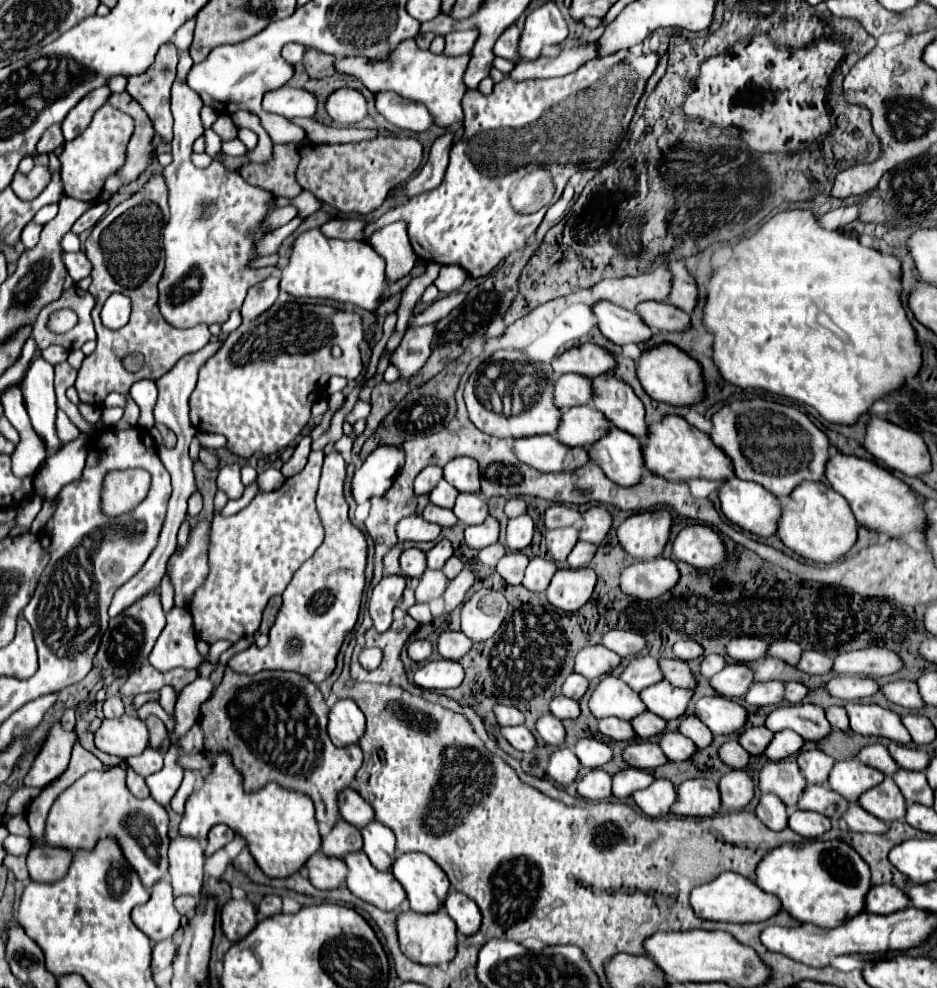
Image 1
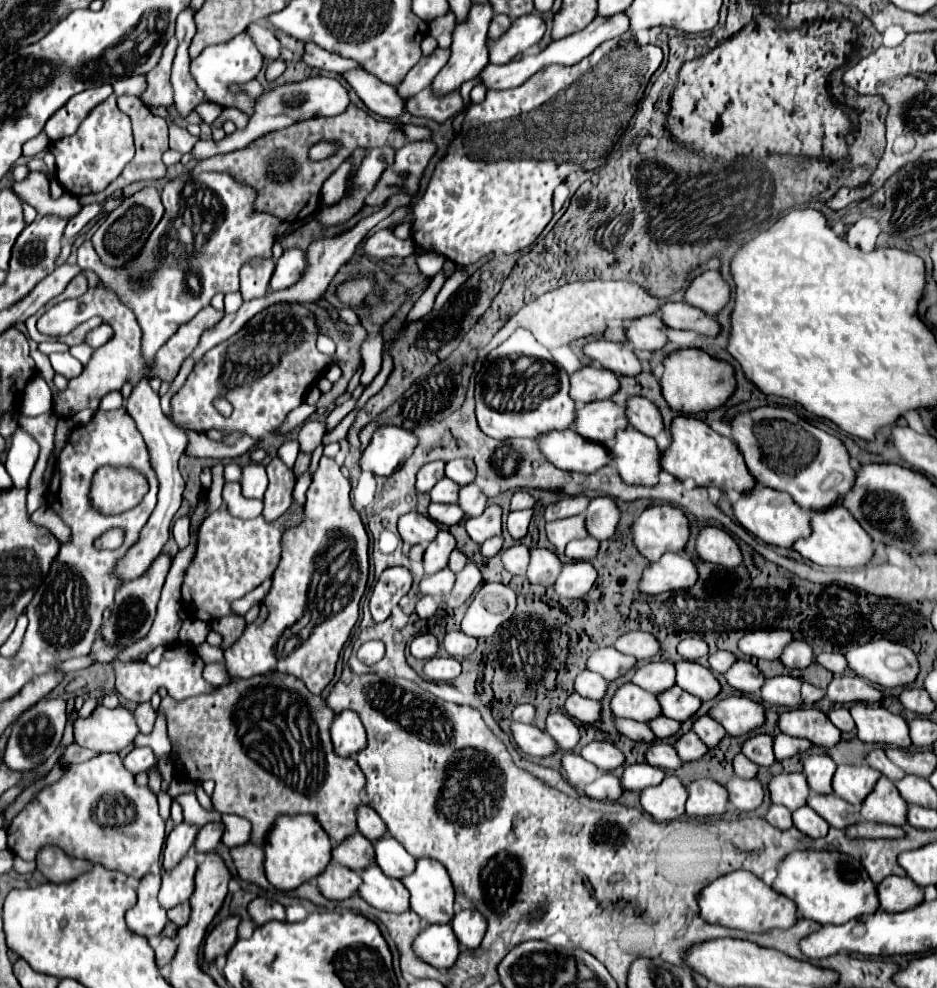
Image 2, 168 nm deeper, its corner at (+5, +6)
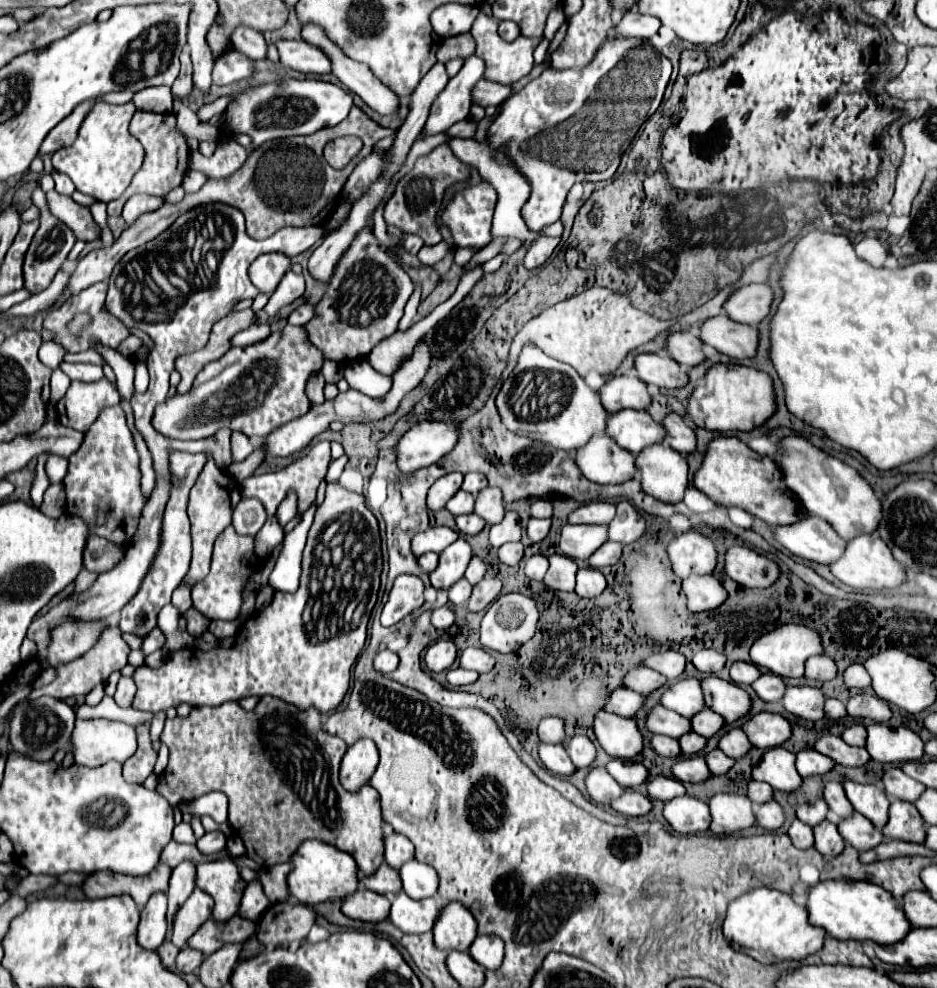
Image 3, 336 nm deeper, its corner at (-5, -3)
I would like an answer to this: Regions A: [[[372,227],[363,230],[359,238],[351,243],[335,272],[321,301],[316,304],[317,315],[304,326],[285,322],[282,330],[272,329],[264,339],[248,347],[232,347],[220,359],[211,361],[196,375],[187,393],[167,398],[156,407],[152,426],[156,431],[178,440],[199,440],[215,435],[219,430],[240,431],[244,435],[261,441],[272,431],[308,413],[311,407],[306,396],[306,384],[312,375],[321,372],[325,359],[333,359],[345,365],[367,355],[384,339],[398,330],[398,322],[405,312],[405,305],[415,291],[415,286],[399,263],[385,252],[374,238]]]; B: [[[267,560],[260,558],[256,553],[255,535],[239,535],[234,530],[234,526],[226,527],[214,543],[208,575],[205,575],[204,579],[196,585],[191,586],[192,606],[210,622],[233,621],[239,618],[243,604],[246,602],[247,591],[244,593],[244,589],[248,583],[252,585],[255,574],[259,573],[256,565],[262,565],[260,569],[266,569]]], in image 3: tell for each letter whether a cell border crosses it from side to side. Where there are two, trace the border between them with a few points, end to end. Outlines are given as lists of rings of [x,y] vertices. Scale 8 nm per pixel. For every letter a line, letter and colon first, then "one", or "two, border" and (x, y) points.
A: two, border (303, 327), (306, 329), (307, 338), (325, 358)
B: one

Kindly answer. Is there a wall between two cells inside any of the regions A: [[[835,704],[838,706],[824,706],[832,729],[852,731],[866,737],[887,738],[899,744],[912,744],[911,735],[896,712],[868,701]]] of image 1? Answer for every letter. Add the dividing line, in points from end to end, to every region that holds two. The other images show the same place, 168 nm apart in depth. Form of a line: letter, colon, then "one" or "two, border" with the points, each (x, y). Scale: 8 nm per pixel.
A: two, border (842, 704), (841, 707), (846, 712), (850, 730)

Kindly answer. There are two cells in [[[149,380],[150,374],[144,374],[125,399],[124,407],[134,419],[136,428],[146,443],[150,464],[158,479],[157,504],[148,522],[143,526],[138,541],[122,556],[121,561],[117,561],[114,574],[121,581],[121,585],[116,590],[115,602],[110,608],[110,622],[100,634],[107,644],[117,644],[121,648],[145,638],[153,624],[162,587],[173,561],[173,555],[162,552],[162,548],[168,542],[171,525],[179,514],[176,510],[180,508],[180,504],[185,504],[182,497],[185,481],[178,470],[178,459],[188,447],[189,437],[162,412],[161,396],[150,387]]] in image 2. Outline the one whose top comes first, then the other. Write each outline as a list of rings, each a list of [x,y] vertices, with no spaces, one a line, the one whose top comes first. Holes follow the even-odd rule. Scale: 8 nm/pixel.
[[[144,374],[141,381],[138,381],[138,385],[134,385],[131,394],[125,399],[124,407],[134,419],[136,428],[146,443],[150,464],[158,479],[159,490],[156,507],[148,518],[148,522],[143,526],[138,541],[122,556],[121,561],[117,561],[114,568],[114,574],[117,575],[117,579],[121,583],[139,578],[148,570],[148,567],[160,555],[162,548],[169,540],[171,525],[179,514],[179,512],[176,513],[176,510],[180,508],[180,504],[185,504],[182,497],[185,481],[178,470],[178,459],[188,447],[189,437],[186,436],[184,430],[173,424],[169,417],[162,412],[163,410],[160,408],[161,396],[150,387],[149,380],[151,380],[150,374]]]
[[[161,552],[155,558],[148,570],[130,582],[121,583],[118,590],[116,590],[115,602],[111,607],[110,622],[103,628],[101,636],[107,644],[117,644],[123,648],[135,644],[142,638],[146,637],[153,620],[157,613],[157,604],[160,600],[163,584],[168,575],[168,571],[172,565],[173,555],[166,552]]]

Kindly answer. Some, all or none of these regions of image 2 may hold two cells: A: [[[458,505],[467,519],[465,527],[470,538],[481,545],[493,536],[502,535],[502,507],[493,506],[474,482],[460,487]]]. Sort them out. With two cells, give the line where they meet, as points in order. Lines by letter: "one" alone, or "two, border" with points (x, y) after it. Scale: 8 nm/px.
A: two, border (491, 503), (482, 513), (466, 518)

